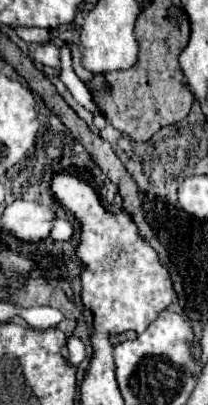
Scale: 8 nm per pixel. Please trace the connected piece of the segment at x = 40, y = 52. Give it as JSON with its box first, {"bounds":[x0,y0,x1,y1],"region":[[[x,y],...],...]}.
{"bounds":[33,43,61,71],"region":[[[43,43],[43,45],[39,45],[39,47],[35,49],[33,57],[35,57],[37,63],[41,63],[41,65],[45,65],[45,67],[51,67],[51,69],[55,69],[55,71],[61,69],[59,49],[57,49],[53,43]]]}

